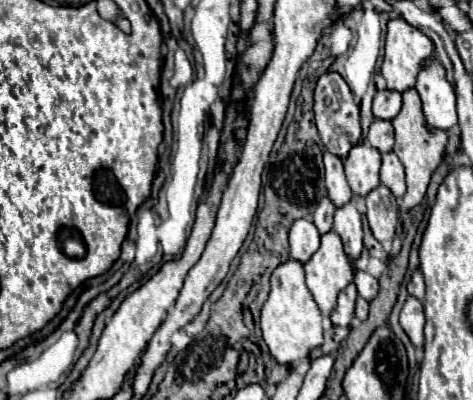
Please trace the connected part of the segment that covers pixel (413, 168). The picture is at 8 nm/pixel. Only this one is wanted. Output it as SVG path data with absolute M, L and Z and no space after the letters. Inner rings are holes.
M415 88L403 92L403 108L401 112L395 116L393 120L395 126L395 148L393 152L397 154L397 158L401 160L401 164L405 166L405 180L407 180L407 192L399 202L399 210L401 212L409 212L411 208L419 206L421 200L425 198L431 174L435 172L435 168L441 164L443 160L443 150L447 146L447 138L449 134L443 130L429 130L427 124L423 122L423 110L421 110L421 98L417 94Z

